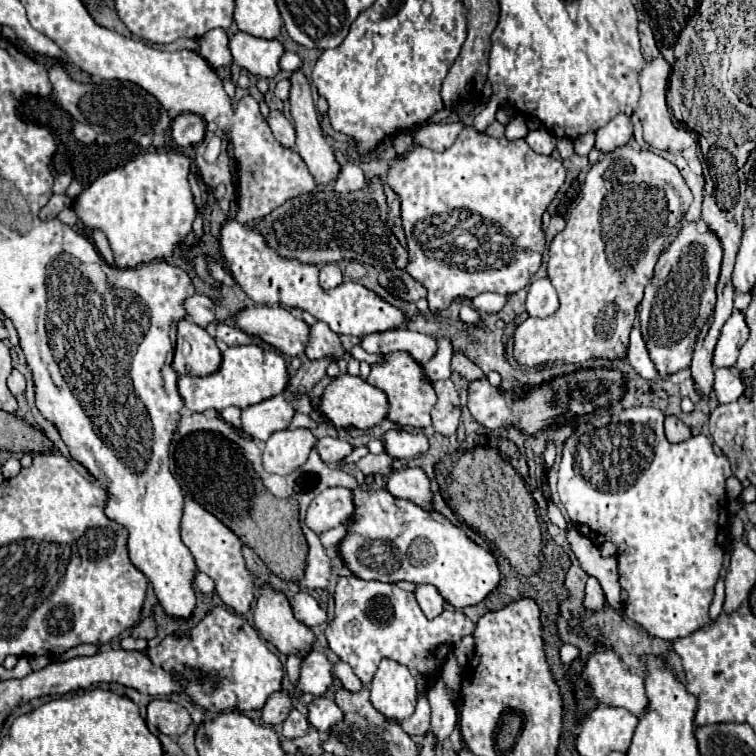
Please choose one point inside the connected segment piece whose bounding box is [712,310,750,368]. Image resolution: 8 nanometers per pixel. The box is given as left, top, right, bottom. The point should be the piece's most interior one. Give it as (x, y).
(735, 332)

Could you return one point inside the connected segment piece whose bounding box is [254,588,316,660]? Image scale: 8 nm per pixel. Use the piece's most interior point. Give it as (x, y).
(273, 618)

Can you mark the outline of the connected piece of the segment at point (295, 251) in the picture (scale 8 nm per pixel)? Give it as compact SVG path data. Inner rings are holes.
M378 178L364 190L340 194L334 190L318 190L288 200L270 216L256 222L258 232L266 238L268 246L276 248L280 256L296 258L306 264L330 264L340 260L354 260L370 264L376 270L404 270L408 266L408 250L402 248L398 238L386 226L388 208Z

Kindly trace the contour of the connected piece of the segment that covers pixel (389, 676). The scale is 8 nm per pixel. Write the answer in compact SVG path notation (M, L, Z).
M384 658L370 684L372 706L386 718L404 720L416 708L416 680L410 670L390 658Z

